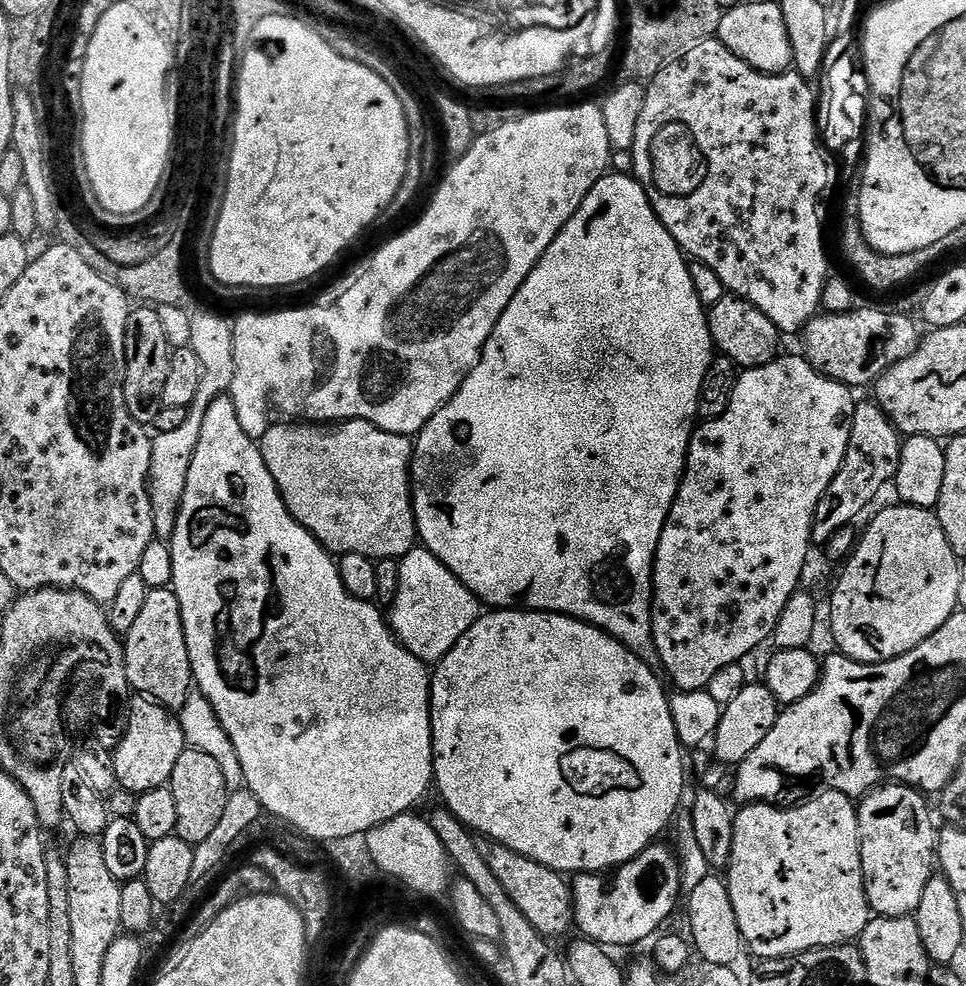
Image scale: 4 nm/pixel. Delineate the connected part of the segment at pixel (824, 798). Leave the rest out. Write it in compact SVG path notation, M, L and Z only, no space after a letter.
M831 790L821 791L821 796L808 800L805 804L795 806L777 806L775 804L745 803L741 812L734 816L734 850L730 854L730 862L726 869L726 879L730 890L730 902L734 902L734 918L738 918L738 930L741 941L753 952L760 956L761 961L782 960L799 956L802 952L809 952L815 948L833 948L835 944L846 944L859 941L860 935L866 930L870 919L870 909L866 890L864 889L864 875L862 874L862 858L860 857L860 823L858 822L858 808L853 797Z

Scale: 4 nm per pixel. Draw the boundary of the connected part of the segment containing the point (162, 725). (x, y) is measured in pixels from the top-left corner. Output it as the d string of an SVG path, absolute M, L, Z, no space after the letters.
M139 694L133 695L126 712L124 737L114 748L113 762L117 785L125 788L127 792L137 794L165 787L171 781L174 765L178 758L182 758L185 747L179 719L155 700Z

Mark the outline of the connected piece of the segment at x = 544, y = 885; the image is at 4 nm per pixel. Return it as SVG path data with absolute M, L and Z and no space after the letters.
M480 838L476 845L482 858L486 858L486 866L490 866L490 871L498 877L498 882L502 882L506 894L514 898L514 906L518 906L518 910L526 914L526 919L530 926L534 926L534 930L549 938L567 934L568 927L571 929L574 924L572 889L561 873L510 850L505 844L497 844L494 840Z

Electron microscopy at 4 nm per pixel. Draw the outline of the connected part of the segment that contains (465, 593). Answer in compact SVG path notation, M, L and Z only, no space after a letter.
M414 547L399 561L398 594L390 605L390 627L407 655L416 657L421 665L435 666L454 650L458 638L480 619L482 605L445 564L430 554L428 548Z

